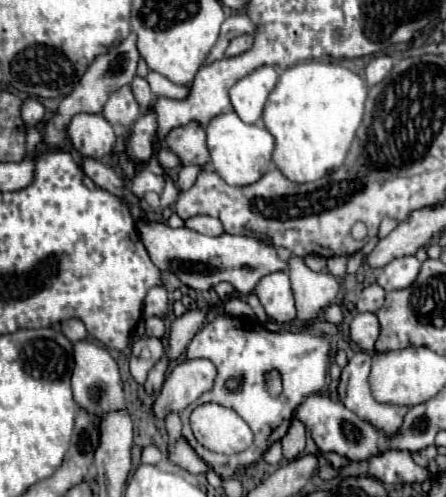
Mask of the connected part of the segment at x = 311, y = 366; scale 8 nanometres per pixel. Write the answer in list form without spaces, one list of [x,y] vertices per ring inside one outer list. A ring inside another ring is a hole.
[[[218,313],[214,321],[204,325],[192,339],[192,343],[186,349],[186,359],[198,359],[198,357],[208,357],[216,363],[218,371],[222,371],[222,379],[216,381],[214,391],[204,393],[198,397],[190,407],[186,407],[180,417],[184,423],[182,435],[190,443],[190,447],[222,477],[232,477],[236,469],[240,467],[240,455],[216,455],[214,451],[202,449],[198,441],[192,437],[190,425],[188,425],[188,415],[194,407],[198,407],[204,401],[216,401],[220,405],[226,405],[234,409],[252,429],[254,433],[254,443],[250,449],[242,451],[242,467],[248,467],[262,459],[266,449],[276,441],[282,439],[294,419],[294,413],[305,398],[314,393],[320,393],[324,387],[326,379],[326,369],[330,365],[330,339],[324,335],[310,335],[306,331],[302,333],[272,333],[264,325],[260,325],[252,317],[230,317],[226,313]],[[278,371],[282,377],[282,393],[278,397],[272,397],[266,389],[266,373]],[[228,379],[238,379],[242,385],[238,389],[224,389],[224,381]]]

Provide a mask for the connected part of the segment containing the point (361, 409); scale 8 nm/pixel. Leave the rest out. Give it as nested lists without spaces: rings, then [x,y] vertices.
[[[366,351],[354,353],[354,357],[348,361],[348,365],[342,369],[342,373],[348,373],[346,381],[346,397],[342,403],[354,411],[358,417],[364,421],[372,423],[374,427],[394,433],[402,425],[402,417],[406,415],[408,407],[402,405],[390,405],[390,403],[380,403],[372,397],[370,391],[370,369],[372,369],[372,357]]]

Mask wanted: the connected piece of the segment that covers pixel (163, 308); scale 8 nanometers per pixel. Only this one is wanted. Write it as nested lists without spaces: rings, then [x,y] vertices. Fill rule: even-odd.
[[[156,285],[154,289],[148,291],[146,301],[144,301],[144,317],[152,317],[152,315],[160,315],[166,317],[170,305],[168,305],[168,293],[162,285]]]

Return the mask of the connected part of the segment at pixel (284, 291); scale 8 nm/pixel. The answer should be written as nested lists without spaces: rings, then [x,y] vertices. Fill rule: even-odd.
[[[278,271],[278,273],[266,275],[258,283],[256,295],[258,295],[260,303],[264,305],[270,319],[274,319],[278,323],[288,323],[296,317],[294,295],[292,295],[292,289],[290,289],[288,273]]]

